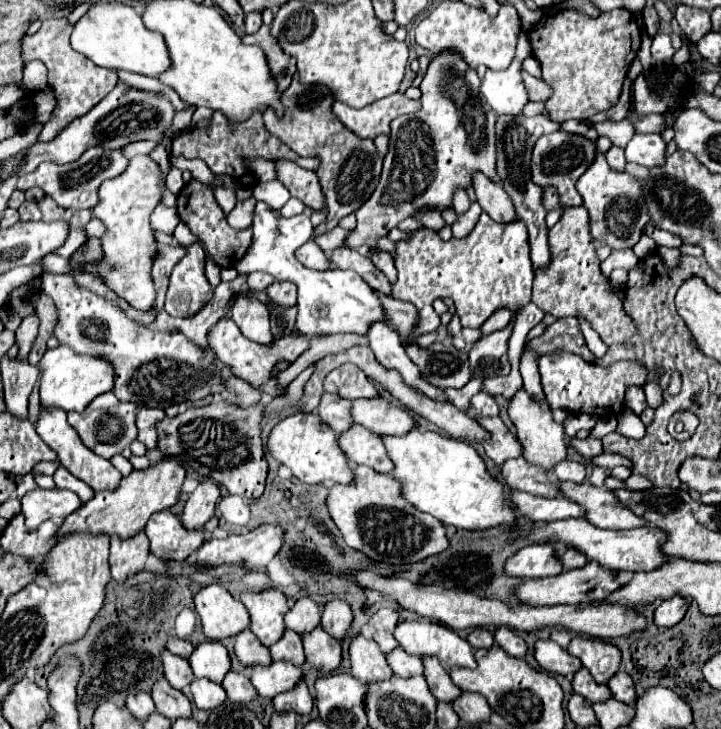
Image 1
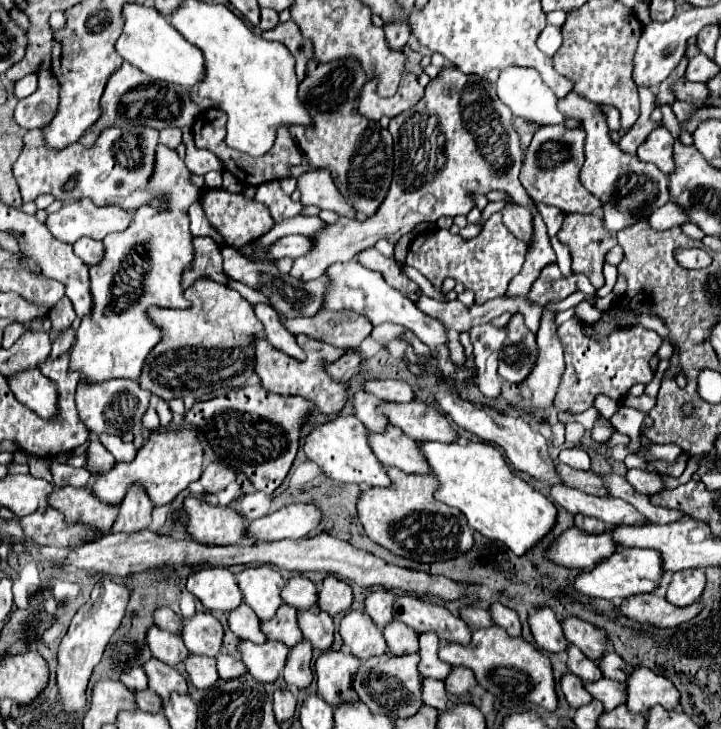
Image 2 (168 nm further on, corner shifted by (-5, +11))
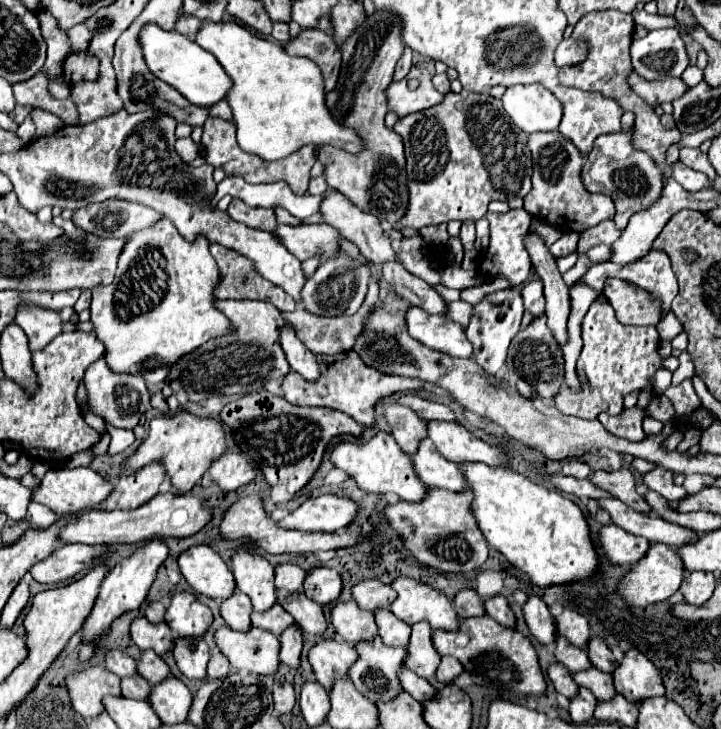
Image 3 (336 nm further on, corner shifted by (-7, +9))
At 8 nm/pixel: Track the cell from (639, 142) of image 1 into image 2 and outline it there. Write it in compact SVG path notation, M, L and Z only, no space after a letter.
M658 127L654 129L654 133L650 133L650 137L638 147L638 157L642 161L654 163L662 173L670 175L674 173L674 159L672 159L672 145L674 145L674 137L666 127Z

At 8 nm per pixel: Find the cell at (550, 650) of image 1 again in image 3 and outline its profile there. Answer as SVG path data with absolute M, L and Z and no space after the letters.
M530 595L524 605L524 619L528 623L530 633L542 643L550 645L556 641L556 623L550 615L546 603L538 595Z

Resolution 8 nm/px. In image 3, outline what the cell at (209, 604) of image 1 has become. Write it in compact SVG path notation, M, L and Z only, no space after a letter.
M208 545L190 547L178 557L178 565L184 579L196 593L220 601L234 595L236 583L232 571Z

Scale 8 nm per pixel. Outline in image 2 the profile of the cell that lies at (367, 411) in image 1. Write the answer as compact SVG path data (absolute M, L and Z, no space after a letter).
M418 399L410 401L410 405L384 403L382 413L388 413L390 423L398 425L406 435L416 441L454 443L458 439L458 433L456 429L452 429L446 415L438 407L426 405Z

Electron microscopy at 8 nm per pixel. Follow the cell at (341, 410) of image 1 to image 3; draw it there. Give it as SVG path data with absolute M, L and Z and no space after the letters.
M380 401L384 417L390 425L390 433L404 453L414 453L420 439L426 437L426 421L404 405Z

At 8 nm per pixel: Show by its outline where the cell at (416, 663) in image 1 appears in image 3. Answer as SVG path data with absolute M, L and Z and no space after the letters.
M388 609L376 611L376 625L378 625L382 641L388 647L408 647L410 625L406 625L396 615L392 615L392 611Z

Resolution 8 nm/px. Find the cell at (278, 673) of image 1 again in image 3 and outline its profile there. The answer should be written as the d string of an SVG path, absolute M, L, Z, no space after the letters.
M222 627L216 631L216 643L234 669L244 669L254 675L274 675L278 671L278 637L264 629L254 627L248 633L240 633Z

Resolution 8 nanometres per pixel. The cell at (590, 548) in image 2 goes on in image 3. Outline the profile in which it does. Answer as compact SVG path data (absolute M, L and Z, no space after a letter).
M616 525L600 527L598 543L610 565L620 565L620 567L628 567L636 563L650 547L648 539L636 537Z

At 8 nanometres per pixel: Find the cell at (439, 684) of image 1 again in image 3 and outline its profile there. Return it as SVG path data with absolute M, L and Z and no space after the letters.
M420 621L420 623L412 625L410 645L406 647L406 651L408 651L406 667L424 679L434 677L436 669L440 665L440 655L434 649L434 643L430 637L432 637L432 627L426 621Z

